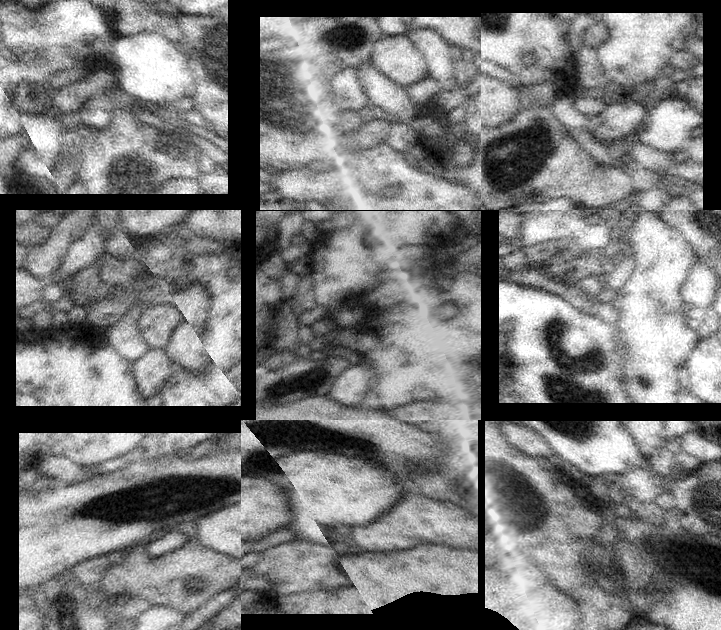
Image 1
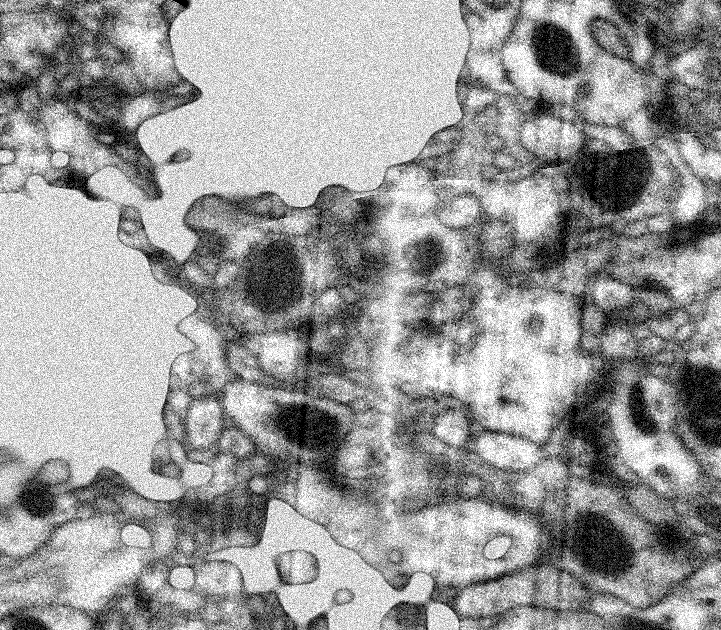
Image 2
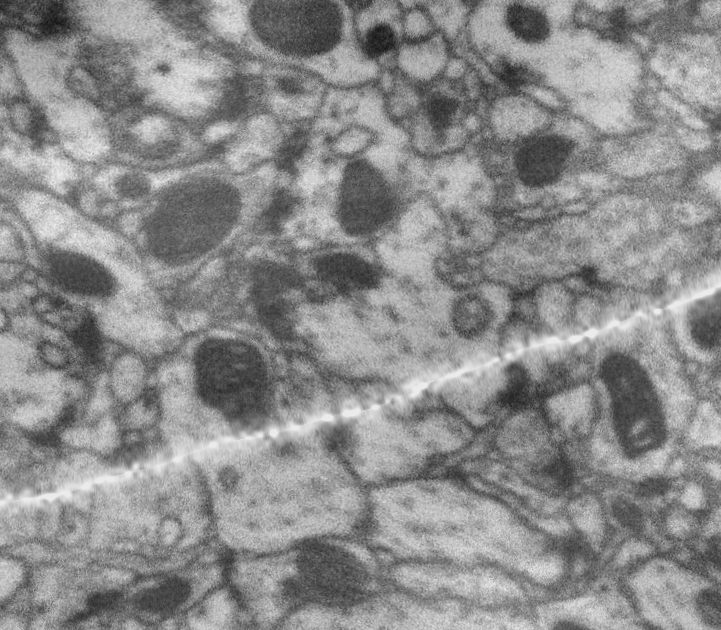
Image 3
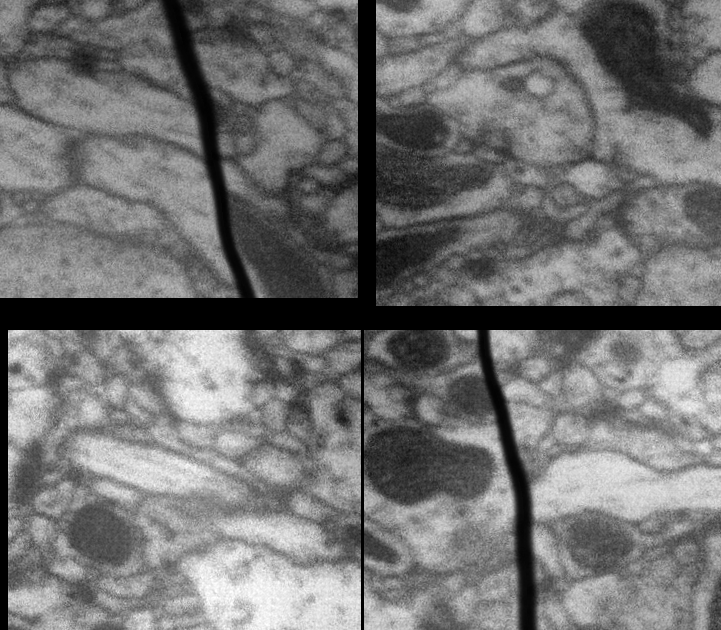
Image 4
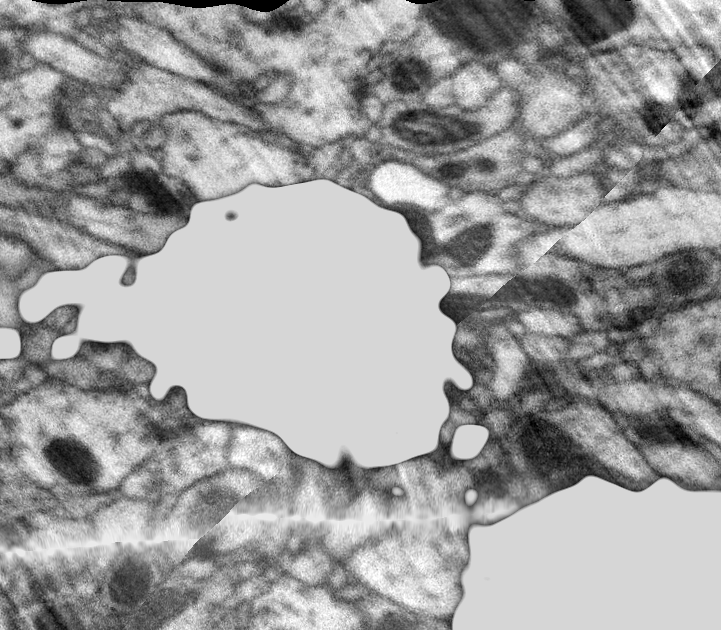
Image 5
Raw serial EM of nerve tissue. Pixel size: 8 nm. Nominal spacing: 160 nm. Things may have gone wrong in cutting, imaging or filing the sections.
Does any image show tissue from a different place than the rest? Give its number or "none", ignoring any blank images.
none

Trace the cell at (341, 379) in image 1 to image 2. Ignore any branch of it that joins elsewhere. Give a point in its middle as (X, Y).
(452, 426)

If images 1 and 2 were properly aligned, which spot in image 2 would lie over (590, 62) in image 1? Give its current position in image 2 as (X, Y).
(639, 89)

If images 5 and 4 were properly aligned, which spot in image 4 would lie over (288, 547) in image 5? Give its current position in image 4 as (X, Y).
(596, 135)

